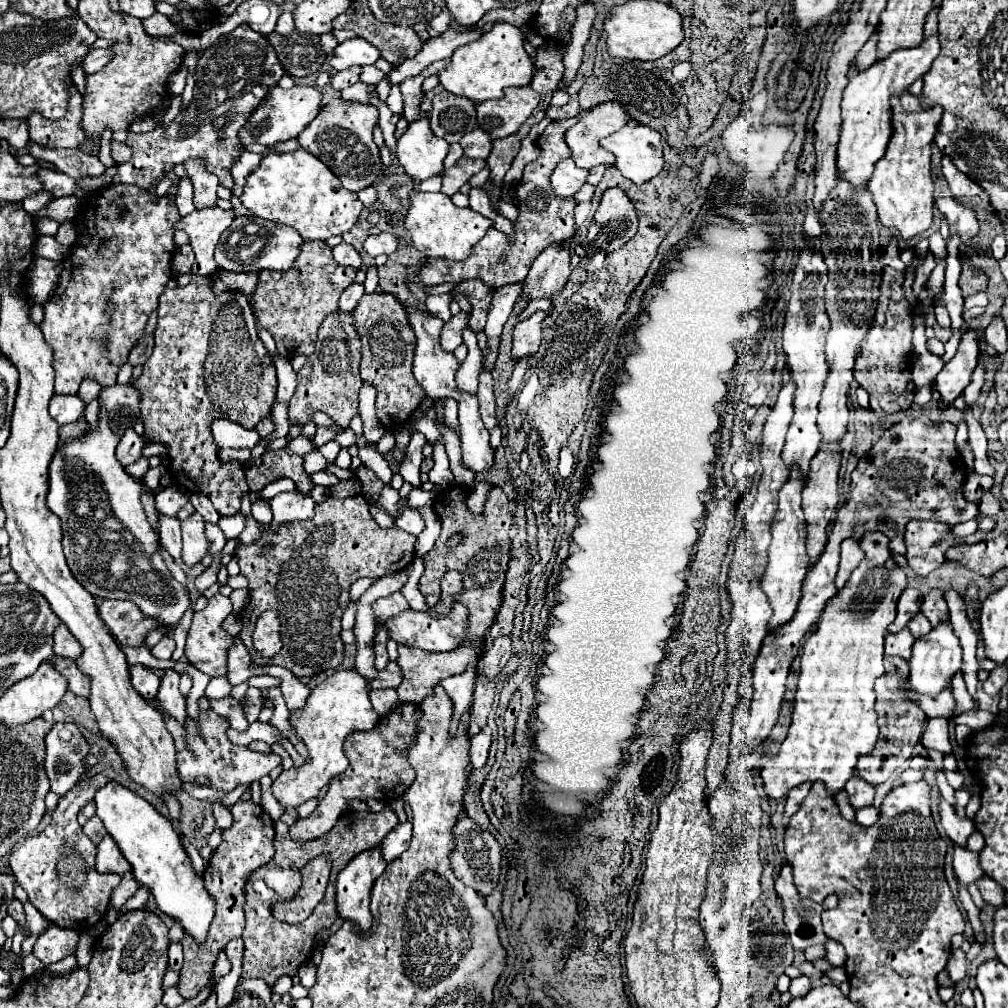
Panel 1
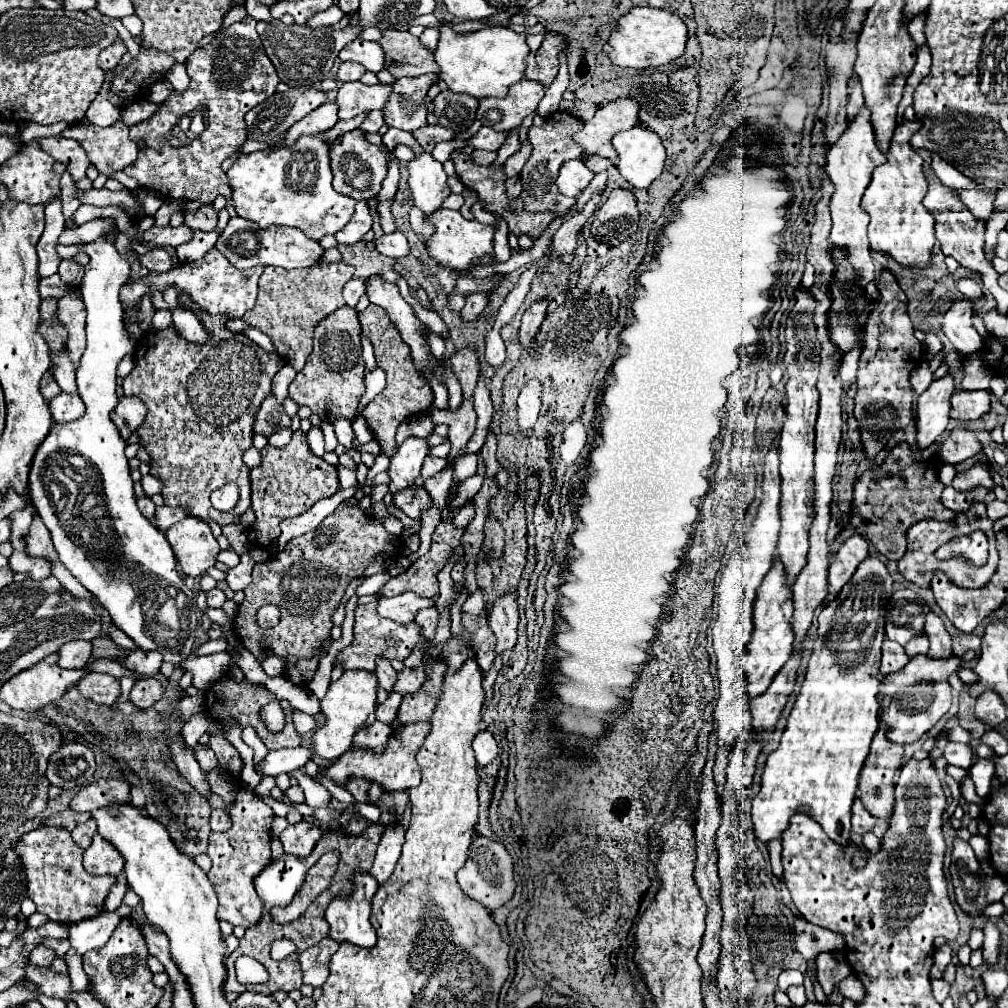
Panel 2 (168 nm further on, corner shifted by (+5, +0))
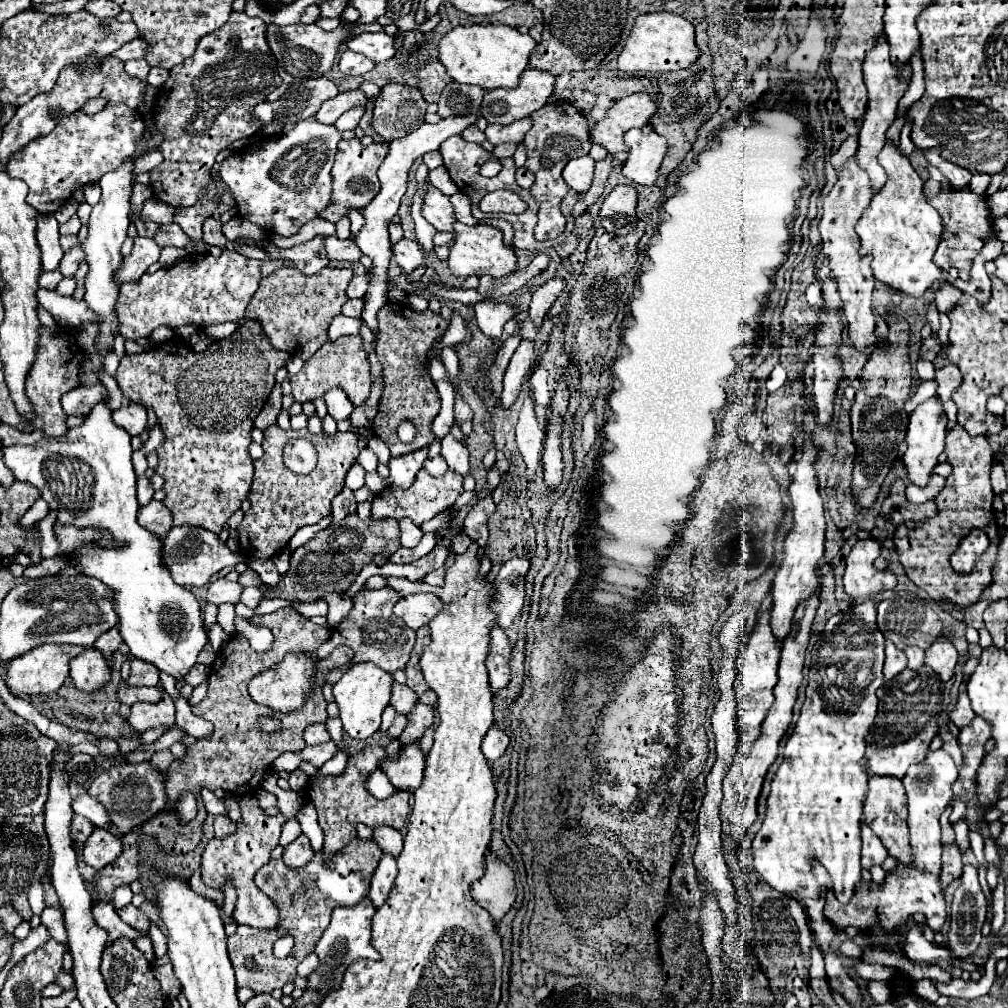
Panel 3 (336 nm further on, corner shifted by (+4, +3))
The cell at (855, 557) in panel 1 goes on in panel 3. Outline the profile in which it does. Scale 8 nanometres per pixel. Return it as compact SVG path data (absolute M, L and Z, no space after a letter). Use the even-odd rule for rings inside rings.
M857 540L853 550L847 556L847 568L843 576L847 596L855 600L873 600L877 594L885 590L893 590L897 586L895 574L887 570L877 570L875 560L881 554L881 546L877 540Z

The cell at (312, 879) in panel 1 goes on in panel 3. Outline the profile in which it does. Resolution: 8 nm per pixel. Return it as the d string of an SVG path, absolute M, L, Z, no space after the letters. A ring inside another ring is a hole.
M367 746L361 752L353 754L349 758L347 770L341 776L325 776L323 780L309 780L305 784L305 796L315 806L319 814L319 824L325 832L325 844L323 844L323 858L331 858L331 854L337 854L349 840L357 834L357 824L367 824L369 828L375 826L391 826L401 830L409 816L409 792L397 792L387 800L377 800L365 790L367 774L371 774L377 768L377 762L385 756L381 746Z

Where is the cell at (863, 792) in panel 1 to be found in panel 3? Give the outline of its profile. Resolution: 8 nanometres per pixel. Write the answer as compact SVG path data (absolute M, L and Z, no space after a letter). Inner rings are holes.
M861 826L861 838L863 838L863 850L861 850L861 868L871 870L871 866L883 866L883 862L887 860L887 850L883 848L883 844L879 842L879 838L875 838L875 834L871 834L871 828Z

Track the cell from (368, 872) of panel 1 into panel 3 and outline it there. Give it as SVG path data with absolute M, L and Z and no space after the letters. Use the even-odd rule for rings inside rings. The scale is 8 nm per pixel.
M365 898L357 906L343 906L335 908L331 916L329 928L323 932L315 946L315 954L319 956L319 968L313 970L307 976L307 990L317 990L321 998L329 996L333 990L337 990L343 982L345 970L355 960L381 960L381 954L371 946L371 918L375 914L375 908L371 906L371 900Z

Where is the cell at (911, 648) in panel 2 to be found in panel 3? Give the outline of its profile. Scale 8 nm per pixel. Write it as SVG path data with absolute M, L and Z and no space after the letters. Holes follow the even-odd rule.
M911 646L911 648L905 650L905 654L907 654L907 660L909 660L907 668L911 668L911 670L919 670L919 668L925 664L925 662L923 662L923 658L925 658L925 652L923 652L923 650Z

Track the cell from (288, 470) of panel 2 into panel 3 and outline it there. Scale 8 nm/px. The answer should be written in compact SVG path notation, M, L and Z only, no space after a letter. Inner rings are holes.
M269 426L263 430L263 450L265 454L255 460L255 474L253 484L247 494L247 500L251 508L245 512L245 518L241 520L237 532L239 532L239 544L241 554L247 558L273 558L285 544L293 538L293 534L309 524L317 524L321 518L331 514L331 500L343 490L345 474L355 464L359 456L357 448L357 436L347 432L335 432L335 438L321 432L311 434L307 428L303 430L281 430L279 426ZM293 438L307 438L315 442L319 460L317 468L309 476L295 476L291 474L283 464L283 446Z

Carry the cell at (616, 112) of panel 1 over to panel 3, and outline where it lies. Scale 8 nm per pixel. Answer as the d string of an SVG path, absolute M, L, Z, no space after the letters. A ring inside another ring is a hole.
M645 92L621 98L609 108L607 116L601 122L597 122L597 126L591 132L591 140L607 148L607 152L611 154L627 150L623 134L631 128L645 126L649 118L655 114L655 110L655 102Z

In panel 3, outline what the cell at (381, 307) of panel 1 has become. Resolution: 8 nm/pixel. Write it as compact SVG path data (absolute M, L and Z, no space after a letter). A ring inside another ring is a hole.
M387 302L379 314L379 340L377 340L377 358L383 364L383 376L385 376L385 390L379 402L379 412L373 420L373 434L379 436L391 450L391 456L403 456L419 448L427 448L435 436L431 432L431 422L435 420L441 400L437 394L437 388L425 368L427 354L433 348L433 342L443 336L443 332L449 328L451 320L445 320L441 314L435 314L431 310L415 312L407 304L401 302ZM403 420L411 420L417 434L411 444L403 444L397 438L397 426Z

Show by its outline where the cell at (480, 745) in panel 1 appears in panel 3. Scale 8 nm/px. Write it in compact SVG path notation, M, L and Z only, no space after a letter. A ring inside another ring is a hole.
M491 726L487 736L483 738L483 754L485 754L487 762L493 764L497 758L501 758L505 754L507 746L509 746L509 736L503 730L499 730L497 726Z

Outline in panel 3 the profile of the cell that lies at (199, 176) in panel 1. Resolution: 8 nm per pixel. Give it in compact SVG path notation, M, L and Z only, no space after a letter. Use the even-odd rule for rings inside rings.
M207 218L205 224L203 224L203 242L205 244L211 244L211 246L217 246L217 248L227 248L227 238L223 236L221 232L221 220L215 220L215 218Z

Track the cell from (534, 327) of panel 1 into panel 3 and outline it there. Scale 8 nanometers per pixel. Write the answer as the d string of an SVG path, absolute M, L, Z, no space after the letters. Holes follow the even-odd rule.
M553 278L547 284L543 284L541 288L535 290L533 300L529 304L529 318L535 322L535 326L541 326L541 322L547 318L553 302L557 300L557 296L565 290L565 280L563 278Z

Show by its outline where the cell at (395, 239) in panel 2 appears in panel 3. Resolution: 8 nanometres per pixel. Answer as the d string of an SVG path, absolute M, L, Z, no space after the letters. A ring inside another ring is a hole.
M399 240L393 246L393 254L395 254L395 262L399 264L399 268L403 268L407 274L411 274L415 268L425 264L425 252L423 248L415 242L415 240Z

